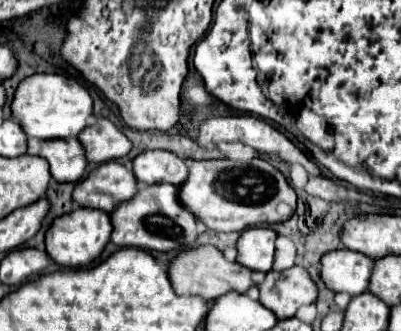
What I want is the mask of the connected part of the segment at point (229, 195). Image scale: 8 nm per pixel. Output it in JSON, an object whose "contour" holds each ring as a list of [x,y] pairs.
{"contour":[[[188,160],[188,182],[180,186],[180,202],[192,210],[206,228],[220,232],[244,230],[248,226],[288,220],[296,210],[296,192],[268,160]]]}

